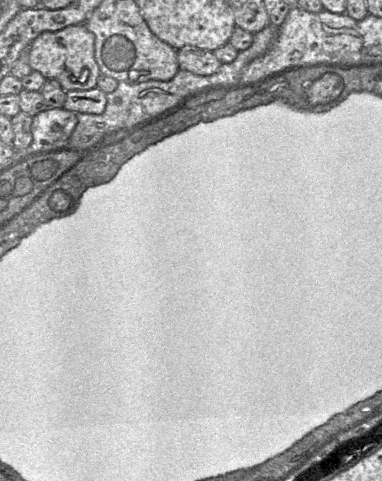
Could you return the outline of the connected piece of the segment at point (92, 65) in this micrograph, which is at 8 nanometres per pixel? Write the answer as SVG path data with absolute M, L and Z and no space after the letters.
M84 23L41 33L30 44L28 55L34 71L40 72L46 80L58 81L66 92L97 87L97 80L102 74L95 59L95 35Z

